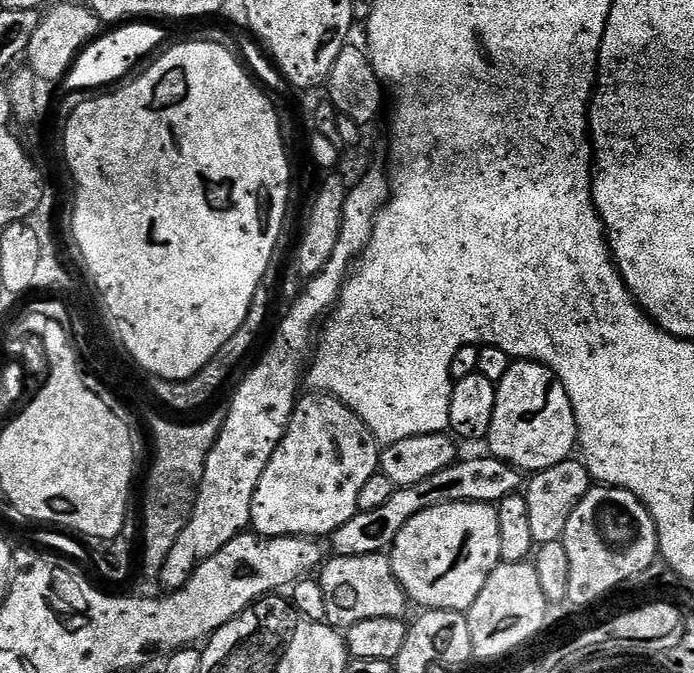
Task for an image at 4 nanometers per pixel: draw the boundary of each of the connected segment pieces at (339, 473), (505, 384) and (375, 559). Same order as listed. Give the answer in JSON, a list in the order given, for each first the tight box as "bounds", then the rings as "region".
[{"bounds":[251,390,382,537],"region":[[[320,390],[309,393],[297,399],[286,434],[278,442],[278,450],[274,450],[266,470],[262,470],[258,490],[254,490],[251,527],[261,536],[331,537],[338,526],[346,526],[360,511],[359,494],[380,467],[382,448],[366,422],[338,398]]]},{"bounds":[486,359,578,474],"region":[[[517,359],[508,368],[506,378],[500,380],[496,390],[496,409],[493,410],[492,425],[489,426],[486,437],[487,444],[487,451],[497,460],[505,460],[507,464],[511,464],[524,474],[535,474],[550,466],[558,466],[558,462],[573,455],[578,444],[576,415],[566,394],[566,386],[562,386],[562,382],[545,364],[538,364],[534,360]]]},{"bounds":[318,555,406,630],"region":[[[333,555],[319,569],[318,579],[322,586],[322,598],[326,598],[326,621],[337,630],[347,630],[366,618],[394,618],[405,615],[406,597],[398,578],[394,578],[392,562],[387,555]]]}]

